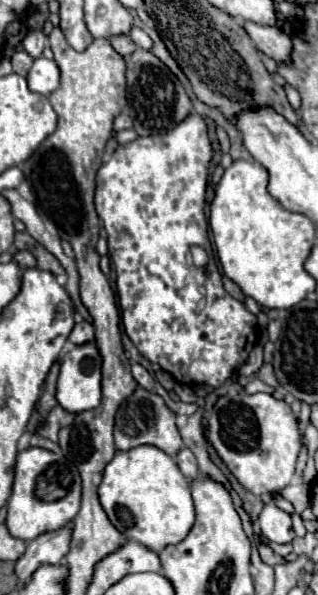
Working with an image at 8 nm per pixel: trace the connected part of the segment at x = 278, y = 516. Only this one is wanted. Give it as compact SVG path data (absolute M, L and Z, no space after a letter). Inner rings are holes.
M273 501L263 505L263 511L259 515L259 525L261 525L263 535L269 541L291 543L295 537L295 531L291 525L291 515L285 513L283 509L279 509Z

